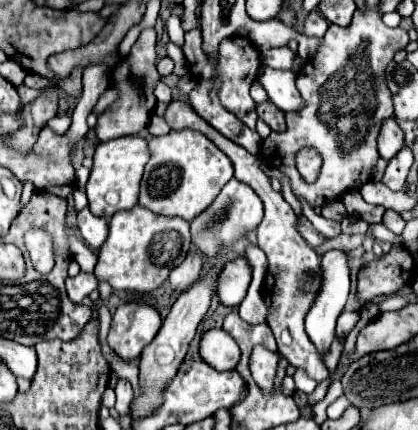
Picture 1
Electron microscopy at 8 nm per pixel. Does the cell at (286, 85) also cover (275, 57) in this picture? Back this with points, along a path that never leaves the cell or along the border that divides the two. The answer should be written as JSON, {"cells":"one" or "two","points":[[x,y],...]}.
{"cells":"two","points":[[261,65],[270,66],[271,68],[276,68],[277,70],[292,69]]}

